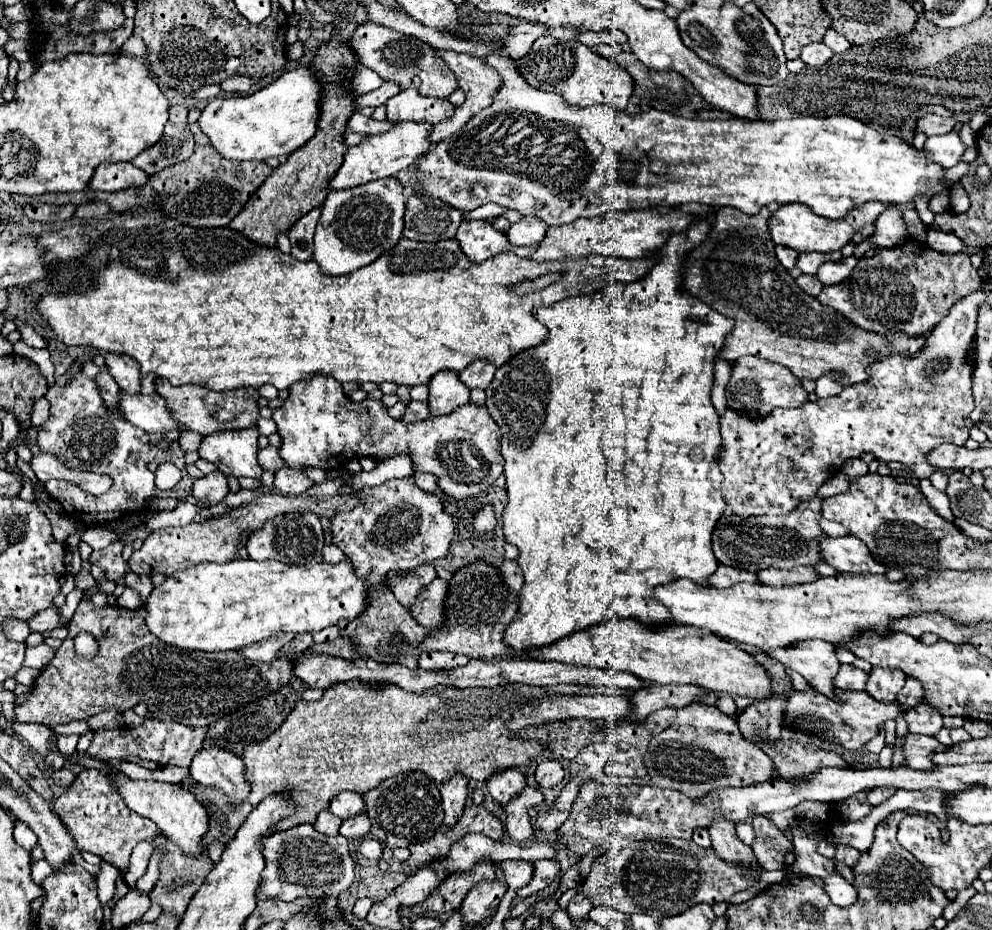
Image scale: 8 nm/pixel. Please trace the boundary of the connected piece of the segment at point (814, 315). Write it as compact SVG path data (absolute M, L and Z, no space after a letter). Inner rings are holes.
M720 207L710 237L690 253L684 271L684 287L688 293L706 301L706 305L722 315L732 317L736 323L726 337L720 357L732 363L742 355L758 355L788 367L798 379L814 381L828 371L840 371L846 375L844 385L852 385L868 379L866 367L872 361L894 353L914 353L914 349L924 345L924 337L884 339L876 337L876 333L864 333L844 321L840 313L820 305L818 299L804 293L776 259L768 229L770 215L772 213L766 207L758 215ZM868 349L878 351L880 355L870 357Z

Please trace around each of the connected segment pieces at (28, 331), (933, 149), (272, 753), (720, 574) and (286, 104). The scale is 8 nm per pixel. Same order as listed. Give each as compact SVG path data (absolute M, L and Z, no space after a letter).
M14 319L14 323L18 325L18 331L20 331L20 335L22 335L22 341L26 343L26 345L30 345L32 348L43 349L46 348L46 343L44 343L44 339L28 325L28 323L22 323L22 321L18 321L18 319Z
M950 131L946 135L936 135L936 137L928 137L924 149L930 153L930 157L944 165L944 167L954 167L956 163L960 163L966 147L958 135L958 131Z
M364 681L336 683L330 689L326 689L318 701L300 699L292 709L292 713L286 717L286 721L268 739L248 745L244 749L242 759L246 765L246 777L252 783L252 793L248 801L240 805L240 809L228 809L228 797L224 797L224 793L216 789L208 789L202 785L192 789L192 793L196 795L198 801L202 801L204 807L216 805L228 817L228 829L220 829L210 815L210 831L204 835L204 845L212 841L226 843L228 839L232 839L232 835L238 831L238 825L244 823L250 811L264 797L278 791L288 791L298 807L292 817L280 821L280 825L276 825L274 829L274 831L284 831L302 823L314 823L318 813L328 809L332 797L336 797L338 793L342 791L366 793L368 789L380 785L380 781L392 777L392 773L422 769L434 781L444 783L448 781L448 777L460 771L468 779L486 781L490 773L494 773L496 769L530 765L534 759L538 759L544 753L548 743L542 743L540 739L514 737L514 733L508 729L508 721L512 721L512 713L522 705L532 703L534 699L548 699L556 695L558 693L552 693L546 687L526 685L526 683L508 683L500 687L476 687L476 689L448 687L442 693L432 693L432 695L414 695L400 689L394 683L384 683L378 687L372 687L370 683Z
M718 565L718 569L708 577L708 581L712 583L712 587L728 587L728 585L734 585L740 581L756 583L756 575L748 573L748 571L726 567L726 565Z
M308 67L284 71L274 83L248 97L216 97L198 119L210 145L224 157L236 161L264 161L268 157L290 155L314 133L318 123L320 83Z

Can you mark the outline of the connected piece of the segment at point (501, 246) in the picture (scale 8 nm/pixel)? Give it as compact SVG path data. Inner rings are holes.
M462 221L456 231L456 241L470 263L482 263L488 257L512 251L521 258L530 258L538 245L516 247L508 237L496 231L488 221Z

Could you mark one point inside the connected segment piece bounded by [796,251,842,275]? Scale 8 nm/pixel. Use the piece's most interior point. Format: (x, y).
(807, 262)

